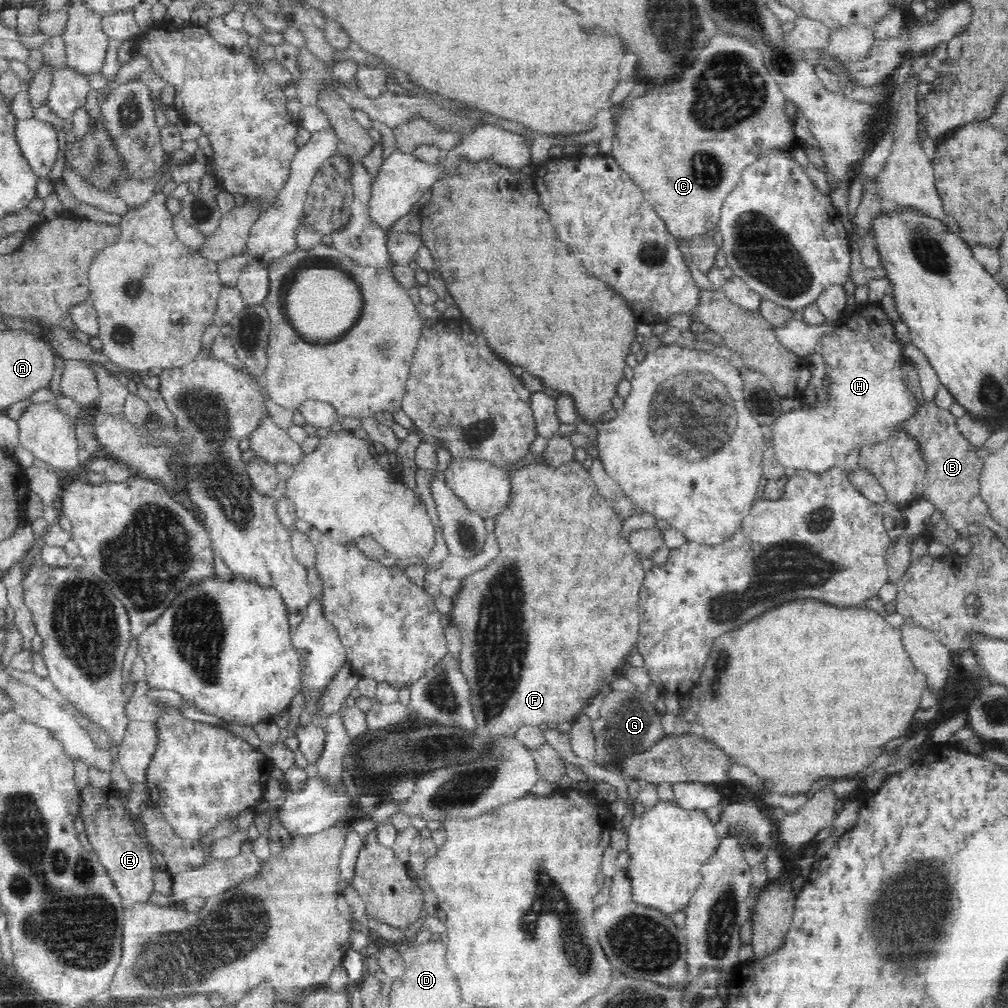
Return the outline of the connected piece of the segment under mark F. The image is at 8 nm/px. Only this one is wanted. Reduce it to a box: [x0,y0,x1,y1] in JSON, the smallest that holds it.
[450,461,645,738]

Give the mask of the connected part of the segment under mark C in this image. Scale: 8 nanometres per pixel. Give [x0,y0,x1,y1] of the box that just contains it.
[611,33,796,244]

